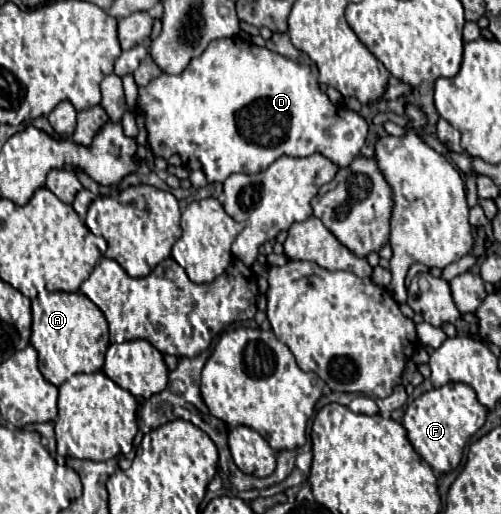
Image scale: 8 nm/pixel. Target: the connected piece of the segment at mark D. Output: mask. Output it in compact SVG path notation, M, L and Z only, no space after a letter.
M229 37L229 39L215 39L213 43L207 45L207 49L203 51L203 55L199 57L193 57L191 63L187 65L187 69L179 75L165 75L161 73L157 79L153 79L153 83L149 83L147 87L141 87L139 89L139 111L145 113L147 121L145 121L145 127L149 131L149 143L151 143L151 149L153 153L159 157L165 157L169 159L173 153L179 153L181 159L183 159L183 165L191 171L195 169L201 169L205 171L209 183L213 181L225 181L229 175L233 173L247 173L247 175L255 175L255 173L261 173L265 171L279 155L289 155L289 157L307 157L307 155L313 155L313 153L321 153L325 157L329 157L335 165L339 167L347 167L361 151L363 143L365 143L365 137L367 137L367 123L361 115L357 115L355 111L348 109L343 105L335 105L327 99L327 95L319 89L319 83L317 83L317 77L319 77L319 71L315 65L299 65L295 61L289 61L285 57L281 57L279 53L273 53L269 51L267 47L257 47L249 41L243 41L241 37Z

